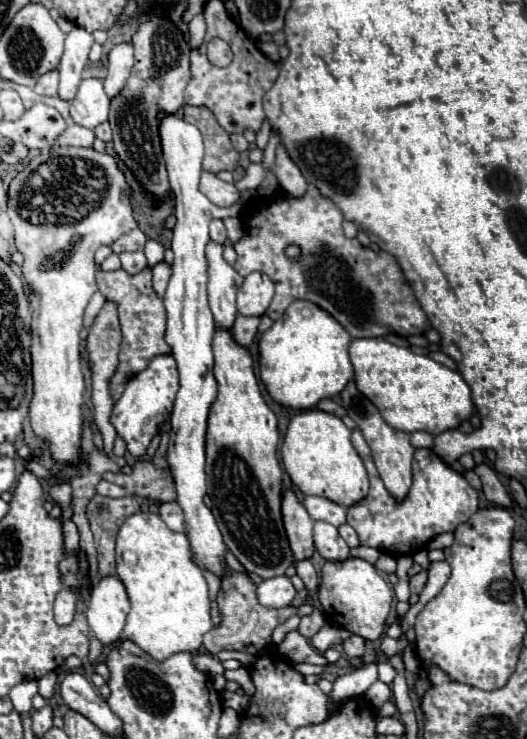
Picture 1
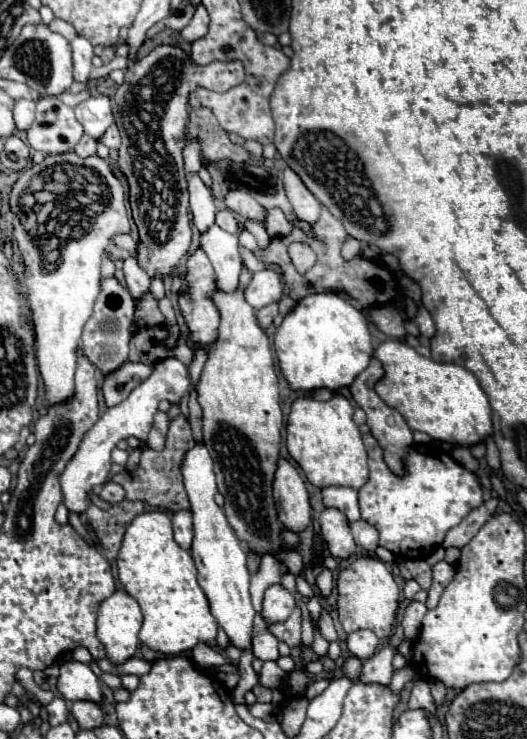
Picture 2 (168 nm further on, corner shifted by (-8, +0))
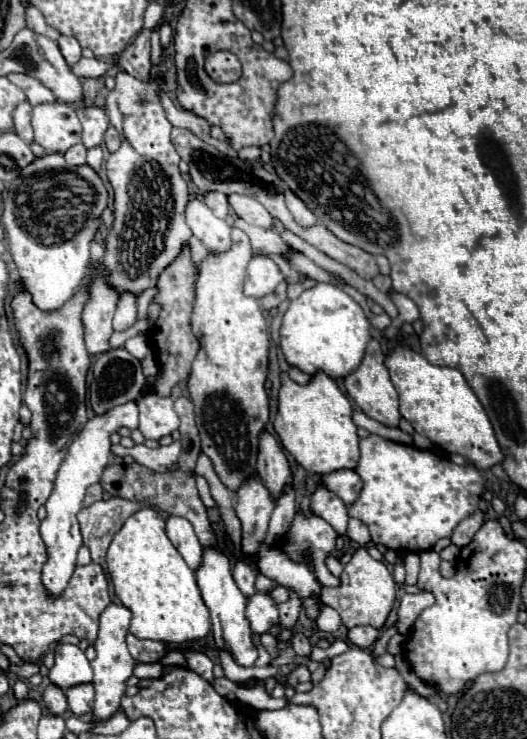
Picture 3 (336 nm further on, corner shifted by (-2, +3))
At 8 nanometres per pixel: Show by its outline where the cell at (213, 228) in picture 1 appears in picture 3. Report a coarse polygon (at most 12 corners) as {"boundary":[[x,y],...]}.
{"boundary":[[217,192],[205,194],[207,206],[219,218],[229,212],[227,196]]}

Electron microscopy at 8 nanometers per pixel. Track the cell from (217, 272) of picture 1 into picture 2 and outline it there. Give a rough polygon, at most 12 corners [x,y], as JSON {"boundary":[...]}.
{"boundary":[[217,225],[201,247],[217,275],[217,289],[239,287],[243,271],[237,235]]}

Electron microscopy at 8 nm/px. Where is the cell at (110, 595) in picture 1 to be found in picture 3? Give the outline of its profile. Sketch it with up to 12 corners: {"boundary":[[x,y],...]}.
{"boundary":[[109,604],[91,662],[93,722],[109,720],[135,660],[125,636],[131,612]]}

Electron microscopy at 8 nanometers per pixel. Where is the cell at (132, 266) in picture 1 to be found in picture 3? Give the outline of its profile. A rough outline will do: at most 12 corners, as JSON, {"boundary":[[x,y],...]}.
{"boundary":[[123,292],[113,316],[115,332],[135,324],[137,298]]}

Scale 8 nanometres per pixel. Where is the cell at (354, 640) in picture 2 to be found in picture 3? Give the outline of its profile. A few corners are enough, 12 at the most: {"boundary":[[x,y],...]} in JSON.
{"boundary":[[371,626],[349,630],[349,642],[357,648],[371,648],[379,630]]}

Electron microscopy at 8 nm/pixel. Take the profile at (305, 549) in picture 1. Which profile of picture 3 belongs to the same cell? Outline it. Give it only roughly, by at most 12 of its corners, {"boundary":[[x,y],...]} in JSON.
{"boundary":[[259,434],[257,474],[273,498],[291,484],[287,456],[273,434]]}

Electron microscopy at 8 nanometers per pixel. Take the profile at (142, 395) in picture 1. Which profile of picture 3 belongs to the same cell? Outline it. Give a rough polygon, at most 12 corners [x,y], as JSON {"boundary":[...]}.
{"boundary":[[137,404],[91,418],[69,446],[39,528],[41,576],[61,596],[83,544],[77,512],[111,454],[137,428]]}

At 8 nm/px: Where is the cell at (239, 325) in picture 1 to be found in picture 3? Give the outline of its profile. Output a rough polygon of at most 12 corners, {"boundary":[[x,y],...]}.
{"boundary":[[285,288],[267,294],[261,300],[261,306],[271,310],[287,298]]}

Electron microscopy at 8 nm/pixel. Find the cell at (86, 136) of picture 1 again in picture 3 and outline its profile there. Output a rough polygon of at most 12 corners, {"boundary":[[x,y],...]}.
{"boundary":[[71,146],[63,158],[71,166],[85,164],[85,146]]}

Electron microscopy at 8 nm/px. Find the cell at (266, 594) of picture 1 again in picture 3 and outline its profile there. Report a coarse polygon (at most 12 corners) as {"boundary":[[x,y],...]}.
{"boundary":[[253,594],[247,602],[251,632],[261,636],[279,622],[269,594]]}

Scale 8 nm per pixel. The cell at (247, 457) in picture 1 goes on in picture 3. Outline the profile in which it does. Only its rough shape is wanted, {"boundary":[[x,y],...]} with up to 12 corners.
{"boundary":[[249,236],[199,266],[189,376],[229,490],[269,420],[269,332],[243,294]]}

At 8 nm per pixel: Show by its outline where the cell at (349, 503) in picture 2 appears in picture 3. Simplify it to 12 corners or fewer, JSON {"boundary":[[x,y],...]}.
{"boundary":[[335,470],[323,484],[347,506],[363,488],[355,470]]}

